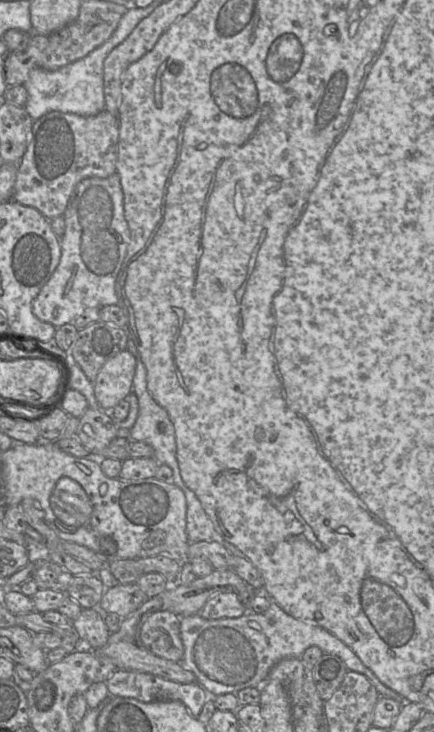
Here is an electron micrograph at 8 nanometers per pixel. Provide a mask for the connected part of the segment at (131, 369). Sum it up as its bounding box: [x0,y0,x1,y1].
[94,350,136,412]

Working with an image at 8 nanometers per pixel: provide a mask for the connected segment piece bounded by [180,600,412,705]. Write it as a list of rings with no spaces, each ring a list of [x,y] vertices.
[[[271,600],[270,607],[262,614],[244,614],[237,618],[205,619],[200,614],[181,617],[180,635],[184,646],[182,665],[193,672],[205,690],[217,696],[237,693],[244,688],[260,688],[271,668],[286,658],[299,657],[310,646],[317,646],[323,654],[338,656],[348,671],[366,676],[380,697],[391,698],[401,705],[412,703],[385,686],[367,668],[357,655],[332,633],[315,622],[306,622],[286,613]]]

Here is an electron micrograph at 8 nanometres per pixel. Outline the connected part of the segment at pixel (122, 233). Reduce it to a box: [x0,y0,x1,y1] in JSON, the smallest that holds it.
[32,175,130,328]

